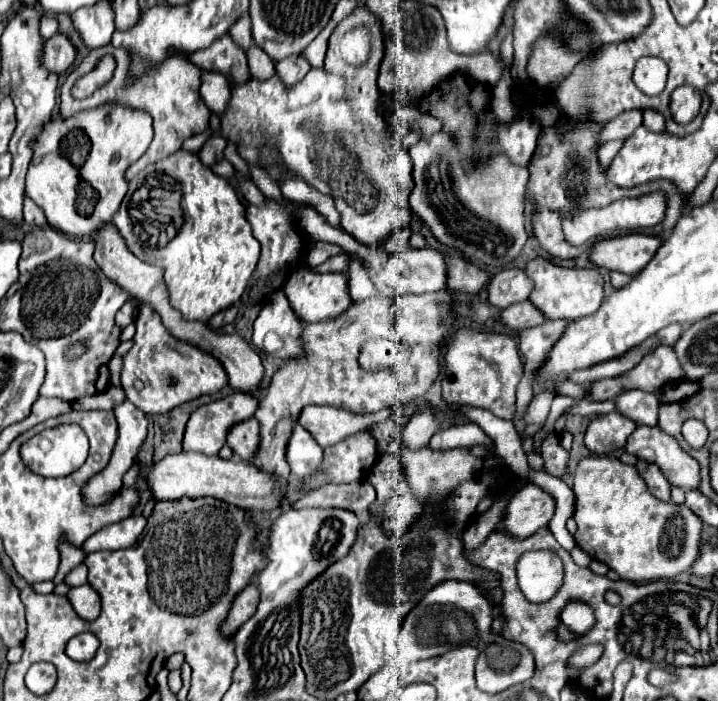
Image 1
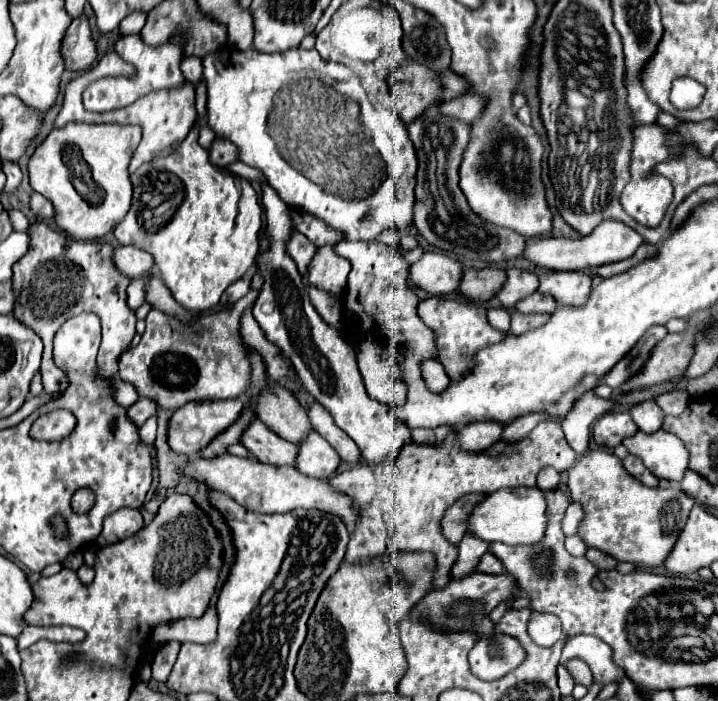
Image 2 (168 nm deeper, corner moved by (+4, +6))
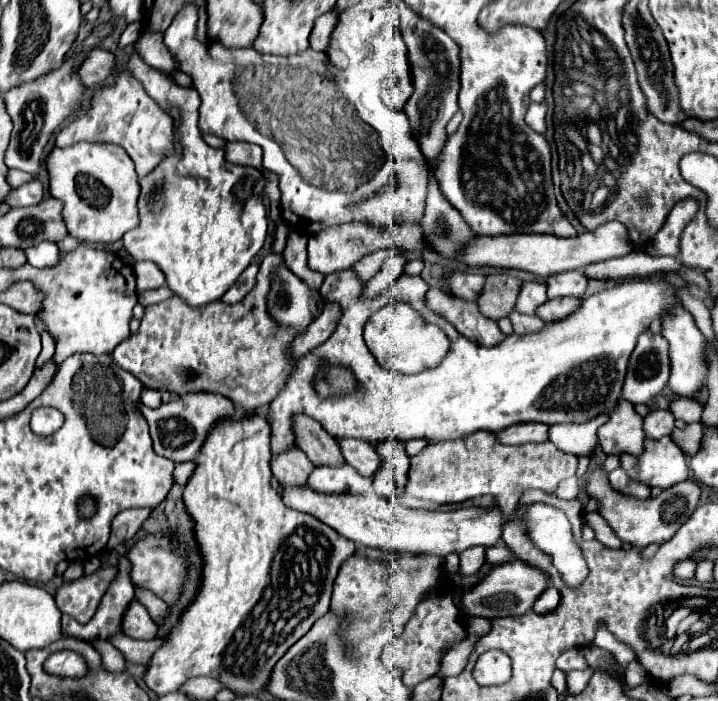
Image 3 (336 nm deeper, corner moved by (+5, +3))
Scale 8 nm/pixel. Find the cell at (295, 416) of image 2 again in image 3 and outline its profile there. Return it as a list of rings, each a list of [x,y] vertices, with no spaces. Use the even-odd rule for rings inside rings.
[[[307,415],[293,417],[295,445],[307,453],[313,465],[341,465],[343,457],[337,441],[325,433],[325,429]]]

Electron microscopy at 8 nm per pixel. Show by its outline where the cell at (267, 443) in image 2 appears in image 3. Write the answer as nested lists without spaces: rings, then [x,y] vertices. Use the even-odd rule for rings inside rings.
[[[299,447],[285,449],[279,455],[271,457],[271,473],[277,477],[277,481],[285,485],[305,485],[307,477],[313,469],[313,463],[307,459],[307,455]]]

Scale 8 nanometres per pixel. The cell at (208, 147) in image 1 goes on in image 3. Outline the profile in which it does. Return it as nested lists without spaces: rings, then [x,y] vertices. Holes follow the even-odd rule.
[[[233,141],[225,145],[225,157],[233,165],[247,165],[247,167],[261,167],[261,147],[253,143],[241,143]]]

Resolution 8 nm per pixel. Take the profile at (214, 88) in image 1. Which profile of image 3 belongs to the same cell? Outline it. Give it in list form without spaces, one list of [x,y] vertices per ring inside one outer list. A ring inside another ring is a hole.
[[[143,33],[139,37],[139,41],[135,43],[135,51],[151,67],[157,67],[165,73],[171,73],[171,69],[179,71],[179,63],[175,63],[175,59],[173,59],[171,51],[167,49],[167,45],[163,45],[163,39],[159,37],[159,33]]]

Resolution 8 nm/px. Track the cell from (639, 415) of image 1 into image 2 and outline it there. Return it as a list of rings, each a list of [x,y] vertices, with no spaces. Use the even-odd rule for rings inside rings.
[[[646,400],[638,406],[634,406],[630,410],[630,416],[636,422],[636,426],[648,434],[658,432],[662,428],[662,420],[664,420],[664,412],[660,410],[660,406],[654,400]]]

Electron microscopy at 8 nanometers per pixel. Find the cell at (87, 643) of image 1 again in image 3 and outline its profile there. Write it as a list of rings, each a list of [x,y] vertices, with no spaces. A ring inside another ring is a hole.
[[[121,555],[119,557],[119,577],[111,583],[107,593],[101,599],[101,607],[97,609],[95,617],[87,623],[81,625],[69,615],[63,615],[61,619],[61,629],[63,635],[73,637],[73,639],[111,639],[113,635],[123,631],[123,615],[131,601],[135,599],[133,585],[129,581],[129,561]]]

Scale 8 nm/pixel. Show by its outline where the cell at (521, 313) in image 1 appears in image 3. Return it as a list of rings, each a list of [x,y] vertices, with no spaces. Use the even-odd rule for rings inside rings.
[[[557,297],[557,299],[549,299],[543,305],[539,305],[535,315],[541,317],[545,323],[557,321],[557,319],[567,317],[577,305],[579,305],[579,299],[575,299],[575,297]]]

